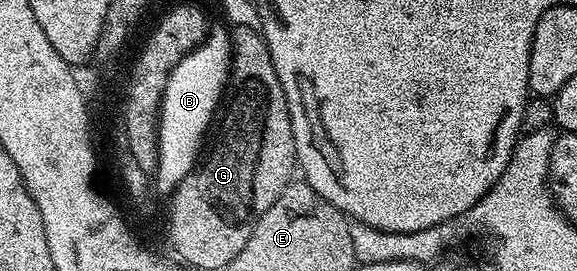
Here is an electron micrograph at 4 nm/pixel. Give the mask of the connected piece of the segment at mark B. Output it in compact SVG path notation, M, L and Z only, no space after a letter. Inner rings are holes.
M212 29L203 43L189 52L173 68L163 93L163 112L159 115L159 190L170 195L185 175L195 167L205 135L218 111L227 75L231 72L231 39L228 31Z

